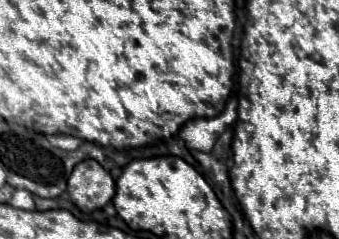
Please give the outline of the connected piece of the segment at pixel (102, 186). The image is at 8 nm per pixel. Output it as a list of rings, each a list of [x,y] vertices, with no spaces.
[[[88,158],[74,166],[68,178],[68,194],[82,212],[94,212],[112,200],[114,180],[96,160]]]

